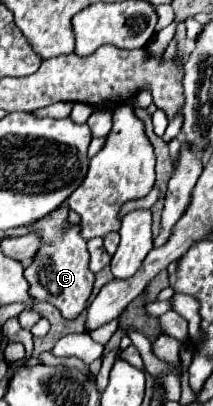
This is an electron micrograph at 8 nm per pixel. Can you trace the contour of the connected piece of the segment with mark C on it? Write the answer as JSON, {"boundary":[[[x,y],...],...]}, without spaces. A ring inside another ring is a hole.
{"boundary":[[[63,203],[53,213],[31,225],[31,229],[41,239],[41,247],[35,253],[31,265],[25,269],[25,277],[31,285],[33,297],[53,303],[65,319],[75,319],[85,309],[95,277],[89,271],[89,251],[87,251],[87,241],[81,235],[81,227],[69,223],[67,215],[69,215],[69,205]]]}

